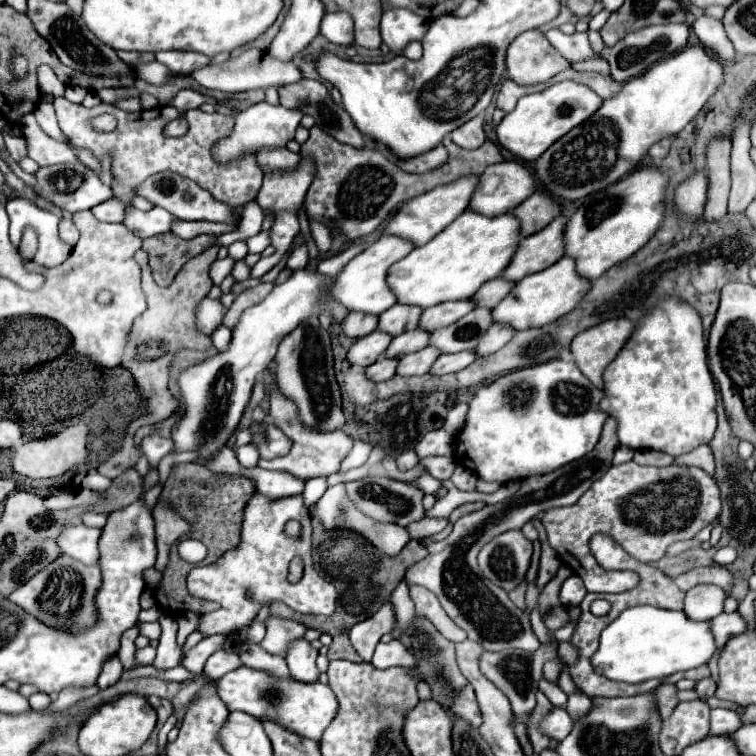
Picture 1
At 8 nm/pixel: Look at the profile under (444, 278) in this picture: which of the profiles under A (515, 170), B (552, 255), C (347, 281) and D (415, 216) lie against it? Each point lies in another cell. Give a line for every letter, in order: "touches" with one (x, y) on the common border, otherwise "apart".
A: touches (487, 216)
B: touches (511, 257)
C: touches (387, 273)
D: touches (442, 230)

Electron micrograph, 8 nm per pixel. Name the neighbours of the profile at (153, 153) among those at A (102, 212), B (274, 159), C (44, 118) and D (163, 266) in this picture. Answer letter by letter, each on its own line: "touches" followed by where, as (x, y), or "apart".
A: touches (122, 205)
B: touches (258, 165)
C: touches (57, 122)
D: touches (156, 234)

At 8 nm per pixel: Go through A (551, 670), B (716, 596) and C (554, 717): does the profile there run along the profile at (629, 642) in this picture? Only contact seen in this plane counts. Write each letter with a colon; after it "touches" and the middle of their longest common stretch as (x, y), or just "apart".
A: apart
B: touches (693, 619)
C: apart

